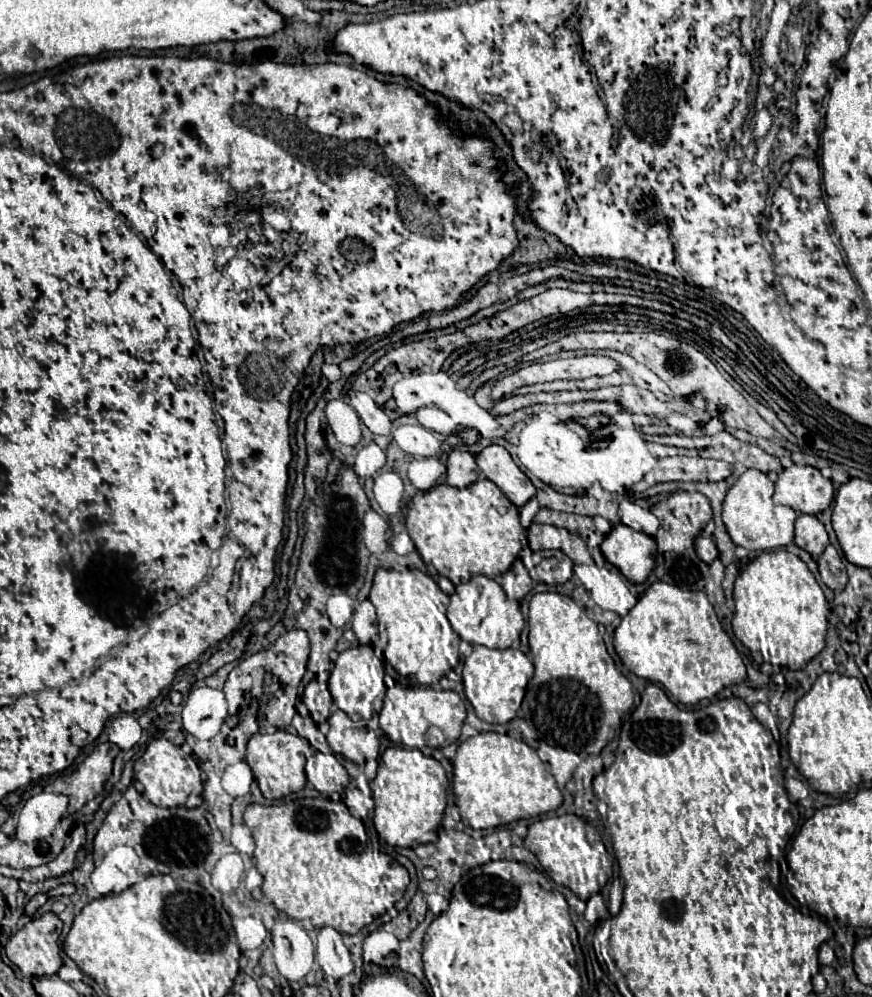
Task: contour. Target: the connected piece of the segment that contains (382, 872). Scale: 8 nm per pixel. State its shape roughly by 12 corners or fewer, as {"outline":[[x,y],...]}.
{"outline":[[340,799],[252,803],[262,891],[354,935],[400,901]]}

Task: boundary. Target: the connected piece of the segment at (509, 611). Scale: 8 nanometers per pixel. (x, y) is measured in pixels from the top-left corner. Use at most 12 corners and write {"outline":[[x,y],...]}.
{"outline":[[474,575],[456,587],[446,617],[464,641],[512,647],[520,605]]}

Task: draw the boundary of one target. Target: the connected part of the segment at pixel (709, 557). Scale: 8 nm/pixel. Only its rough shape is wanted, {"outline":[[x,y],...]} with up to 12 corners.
{"outline":[[704,535],[696,537],[694,547],[704,563],[718,559],[718,547]]}

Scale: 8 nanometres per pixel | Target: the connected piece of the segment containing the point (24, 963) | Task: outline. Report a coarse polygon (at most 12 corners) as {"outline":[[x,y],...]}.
{"outline":[[62,919],[28,921],[4,945],[24,977],[54,975],[62,965]]}

